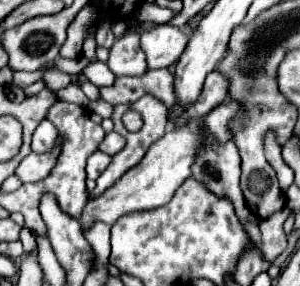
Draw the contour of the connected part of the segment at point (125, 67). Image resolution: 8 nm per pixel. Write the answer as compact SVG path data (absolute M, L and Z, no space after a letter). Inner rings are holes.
M136 19L129 27L130 31L115 41L115 45L109 51L107 67L119 77L119 75L143 75L147 71L145 55L139 46L141 34L138 32L141 25L147 21Z

